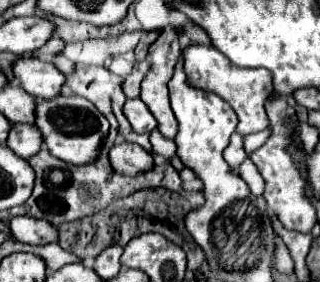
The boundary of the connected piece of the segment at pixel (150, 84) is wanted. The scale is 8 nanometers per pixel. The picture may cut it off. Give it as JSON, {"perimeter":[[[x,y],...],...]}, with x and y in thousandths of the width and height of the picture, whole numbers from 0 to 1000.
{"perimeter":[[[525,89],[500,110],[500,131],[469,167],[463,202],[475,209],[475,230],[469,259],[444,287],[444,330],[438,330],[438,351],[469,379],[475,408],[494,429],[494,465],[519,493],[544,493],[556,472],[556,436],[531,387],[525,351],[525,287],[538,280],[556,195],[563,195],[556,117],[544,110],[544,96]]]}

